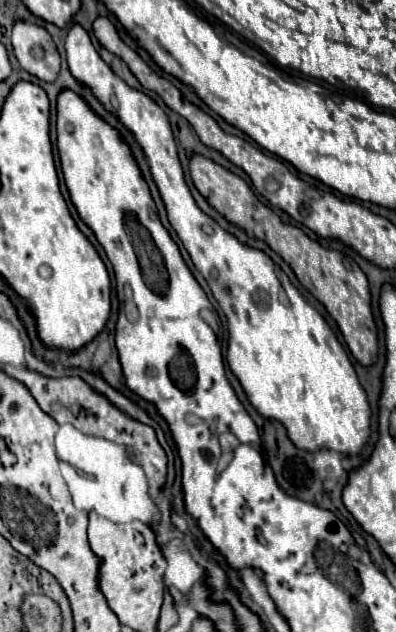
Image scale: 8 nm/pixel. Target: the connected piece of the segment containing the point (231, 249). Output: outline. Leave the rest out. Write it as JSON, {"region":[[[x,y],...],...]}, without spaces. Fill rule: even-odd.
{"region":[[[72,26],[66,38],[66,54],[68,54],[68,66],[72,76],[88,86],[92,94],[102,102],[102,106],[112,112],[114,116],[120,118],[120,122],[132,132],[136,138],[138,146],[146,154],[150,174],[154,178],[154,184],[160,192],[160,198],[164,202],[168,220],[172,228],[176,230],[182,246],[188,250],[196,270],[204,276],[208,282],[216,302],[220,304],[222,312],[226,314],[228,320],[228,366],[234,372],[234,376],[240,380],[250,404],[258,410],[260,416],[272,418],[284,424],[288,438],[296,448],[304,448],[308,452],[318,452],[318,450],[334,450],[338,454],[346,456],[358,456],[362,448],[366,446],[370,438],[370,420],[372,420],[372,410],[366,398],[364,388],[358,382],[356,370],[344,352],[342,344],[322,318],[322,314],[312,308],[300,292],[292,286],[288,276],[264,254],[254,248],[248,248],[240,244],[234,236],[224,232],[220,226],[216,226],[194,202],[186,182],[184,182],[184,172],[178,160],[176,152],[176,142],[172,136],[172,128],[168,124],[168,118],[164,110],[148,98],[144,92],[132,90],[128,84],[124,84],[98,56],[94,50],[88,32],[82,26]]]}

